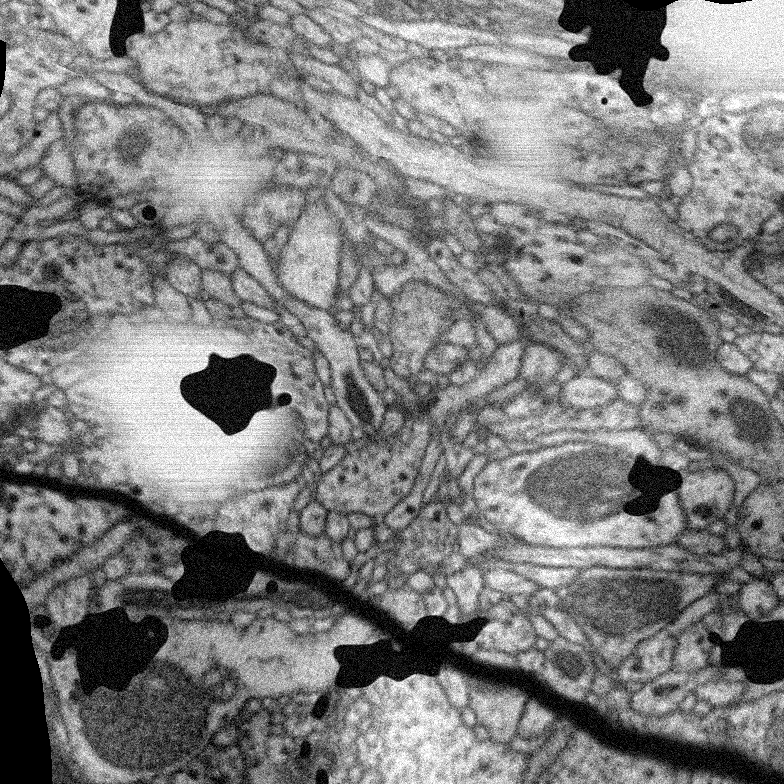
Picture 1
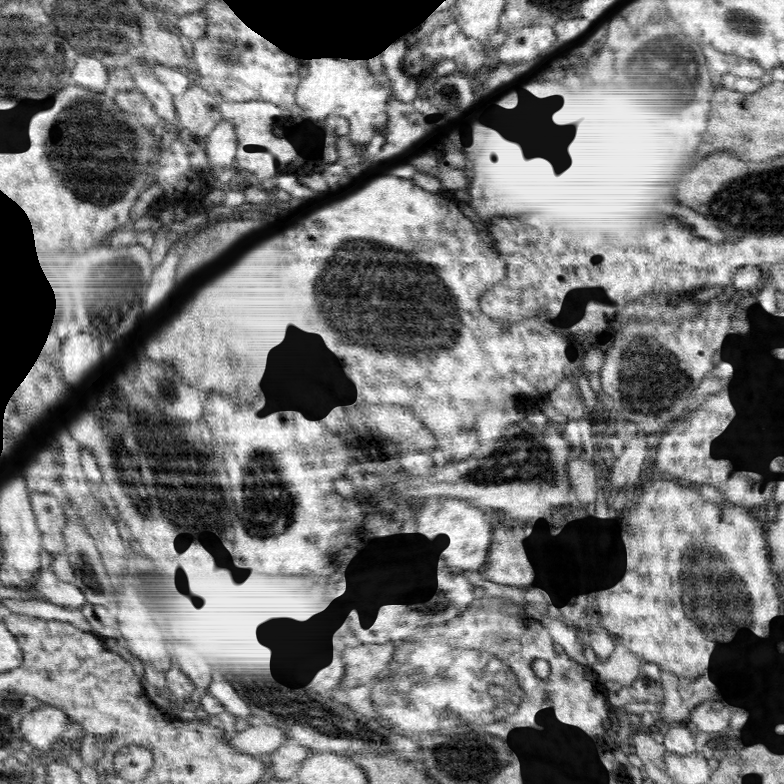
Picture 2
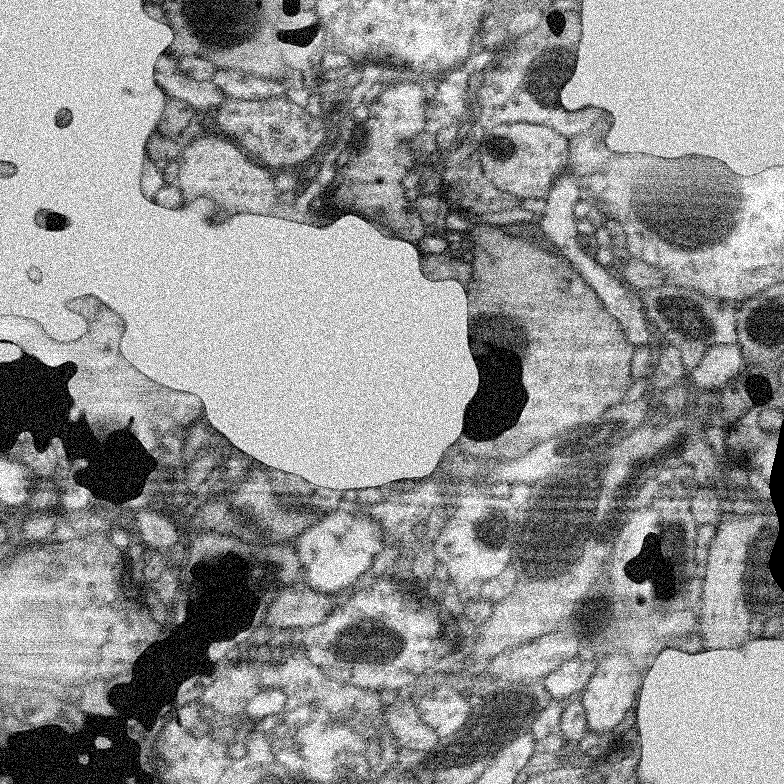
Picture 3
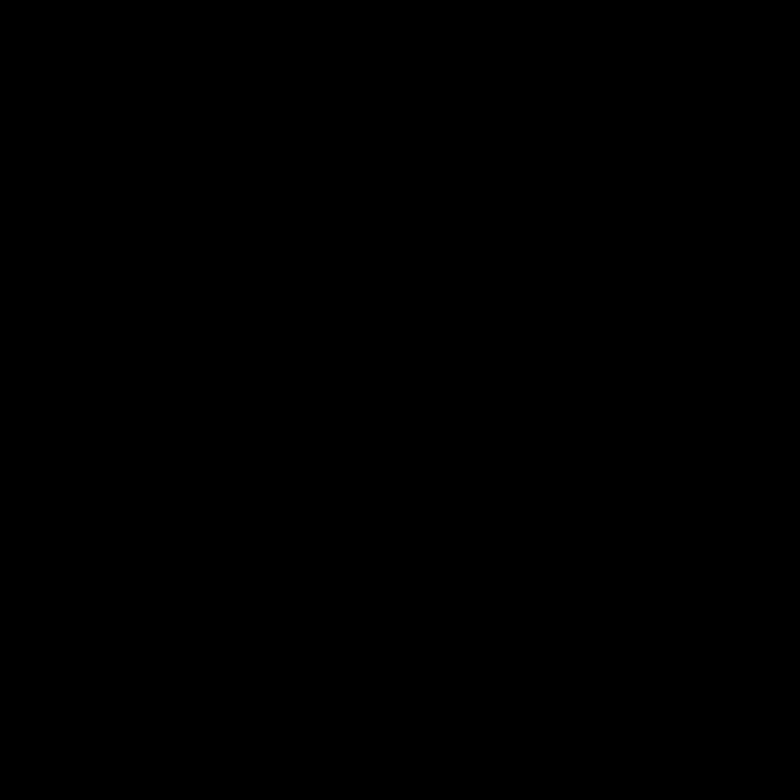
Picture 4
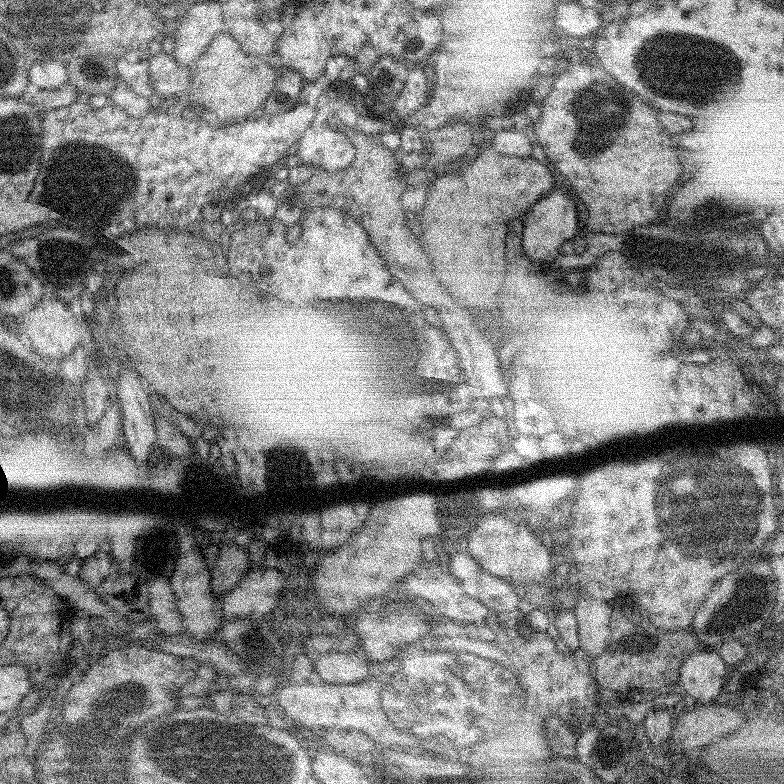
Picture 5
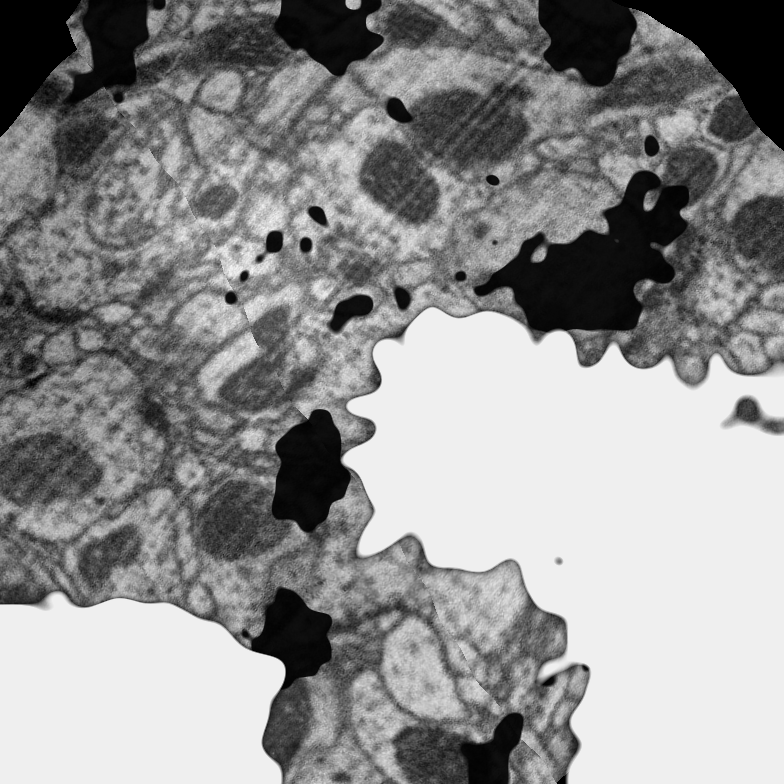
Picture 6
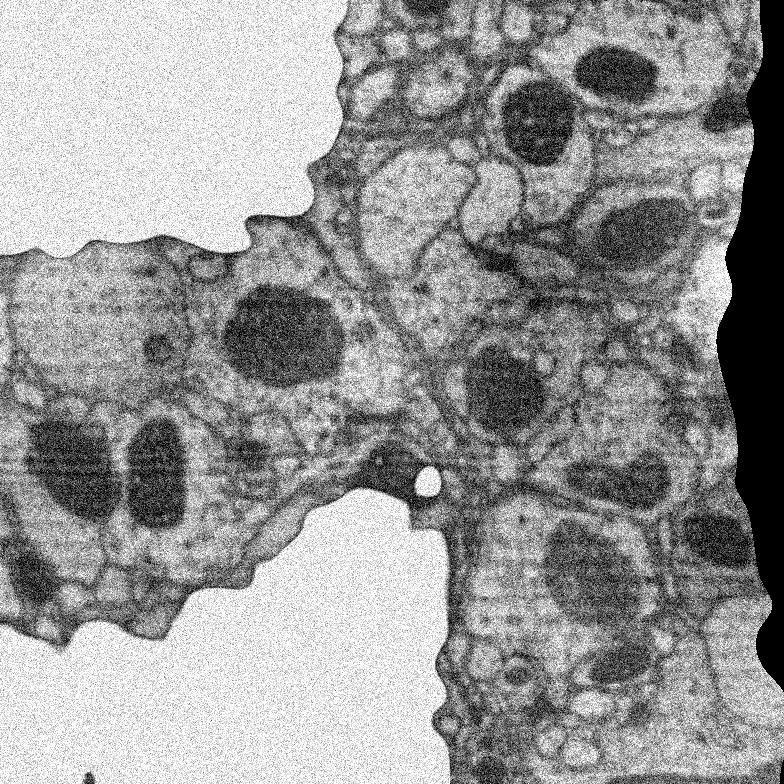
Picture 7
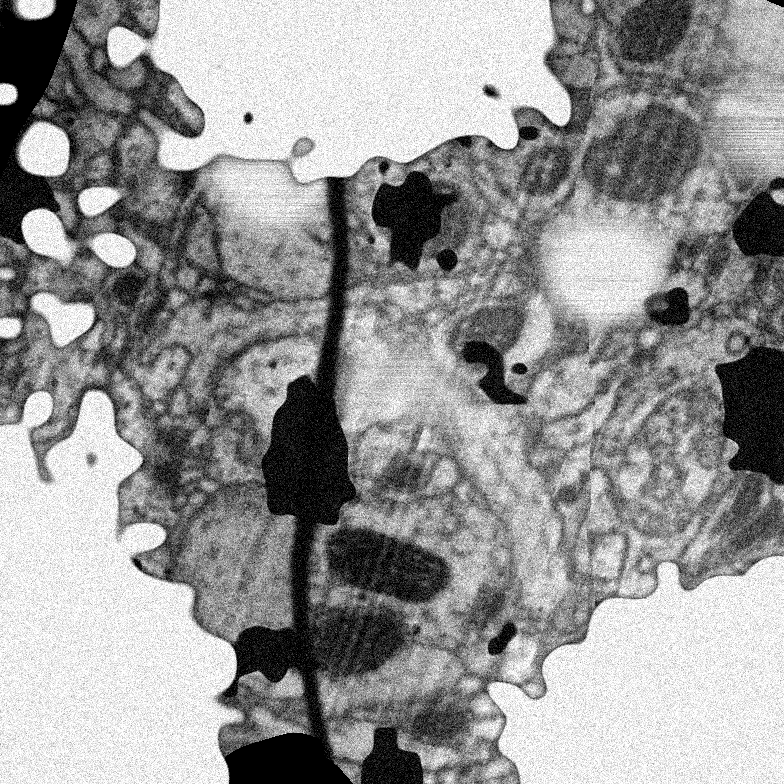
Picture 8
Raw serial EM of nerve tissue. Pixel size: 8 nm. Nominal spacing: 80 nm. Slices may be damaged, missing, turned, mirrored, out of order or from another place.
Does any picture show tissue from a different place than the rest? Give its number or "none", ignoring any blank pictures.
1

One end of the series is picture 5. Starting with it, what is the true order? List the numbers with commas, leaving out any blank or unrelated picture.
5, 8, 7, 6, 2, 3

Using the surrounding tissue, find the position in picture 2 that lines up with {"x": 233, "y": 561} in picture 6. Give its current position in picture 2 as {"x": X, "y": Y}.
{"x": 678, "y": 350}

